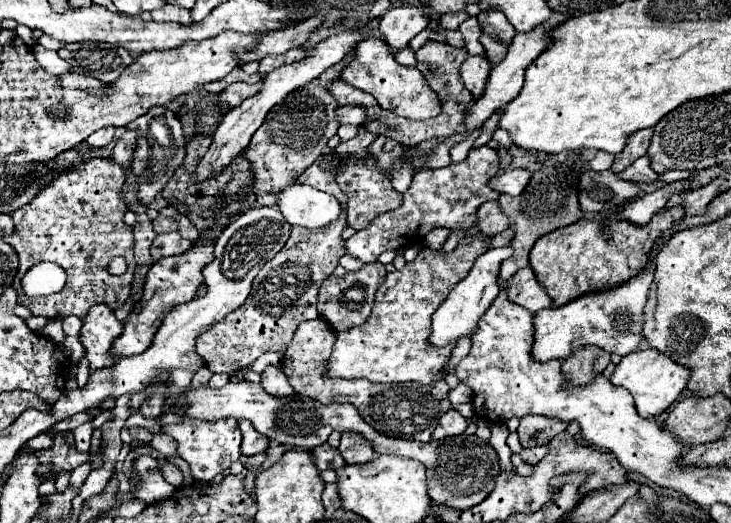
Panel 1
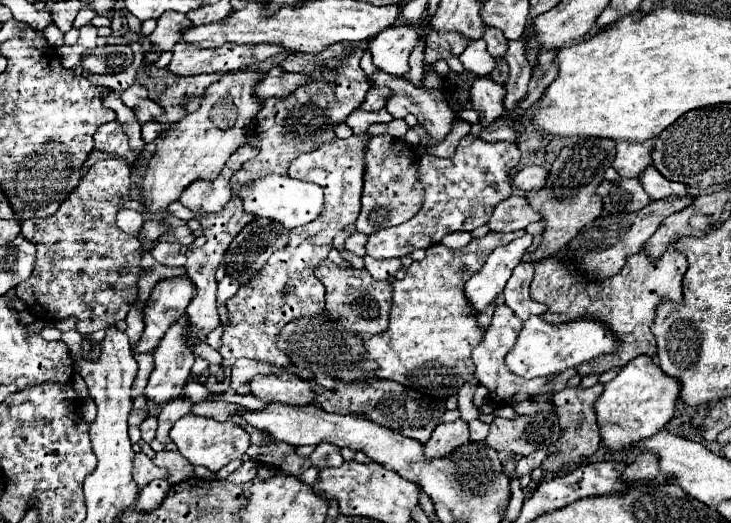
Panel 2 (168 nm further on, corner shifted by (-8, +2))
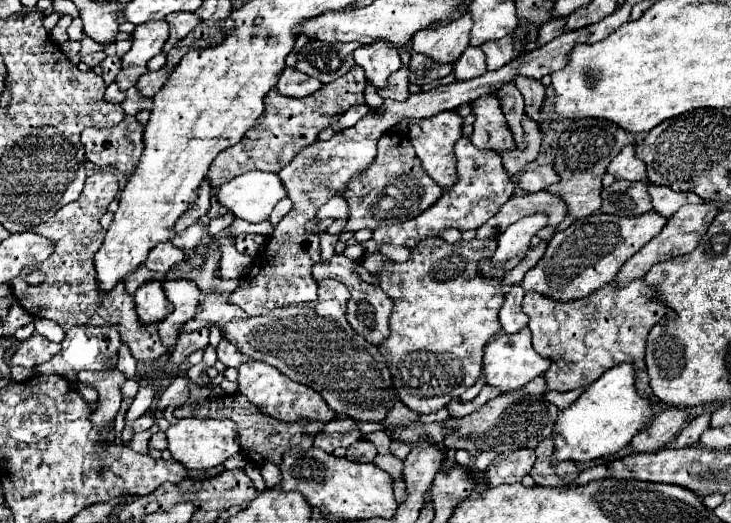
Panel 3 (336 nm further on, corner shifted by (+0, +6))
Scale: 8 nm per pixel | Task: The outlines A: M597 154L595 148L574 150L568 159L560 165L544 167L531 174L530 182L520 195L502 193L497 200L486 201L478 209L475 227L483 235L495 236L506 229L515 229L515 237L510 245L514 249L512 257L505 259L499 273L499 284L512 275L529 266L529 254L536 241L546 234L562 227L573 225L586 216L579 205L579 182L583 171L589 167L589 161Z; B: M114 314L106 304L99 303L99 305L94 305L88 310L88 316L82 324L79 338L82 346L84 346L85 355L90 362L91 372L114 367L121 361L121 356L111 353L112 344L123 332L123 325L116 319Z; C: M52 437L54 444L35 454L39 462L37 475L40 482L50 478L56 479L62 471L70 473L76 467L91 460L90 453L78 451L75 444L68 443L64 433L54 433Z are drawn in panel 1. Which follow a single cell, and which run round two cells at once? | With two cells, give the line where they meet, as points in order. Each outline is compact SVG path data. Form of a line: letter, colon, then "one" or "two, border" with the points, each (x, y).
A: two, border (497, 200), (496, 202), (500, 209), (510, 220), (511, 227)
B: one
C: one

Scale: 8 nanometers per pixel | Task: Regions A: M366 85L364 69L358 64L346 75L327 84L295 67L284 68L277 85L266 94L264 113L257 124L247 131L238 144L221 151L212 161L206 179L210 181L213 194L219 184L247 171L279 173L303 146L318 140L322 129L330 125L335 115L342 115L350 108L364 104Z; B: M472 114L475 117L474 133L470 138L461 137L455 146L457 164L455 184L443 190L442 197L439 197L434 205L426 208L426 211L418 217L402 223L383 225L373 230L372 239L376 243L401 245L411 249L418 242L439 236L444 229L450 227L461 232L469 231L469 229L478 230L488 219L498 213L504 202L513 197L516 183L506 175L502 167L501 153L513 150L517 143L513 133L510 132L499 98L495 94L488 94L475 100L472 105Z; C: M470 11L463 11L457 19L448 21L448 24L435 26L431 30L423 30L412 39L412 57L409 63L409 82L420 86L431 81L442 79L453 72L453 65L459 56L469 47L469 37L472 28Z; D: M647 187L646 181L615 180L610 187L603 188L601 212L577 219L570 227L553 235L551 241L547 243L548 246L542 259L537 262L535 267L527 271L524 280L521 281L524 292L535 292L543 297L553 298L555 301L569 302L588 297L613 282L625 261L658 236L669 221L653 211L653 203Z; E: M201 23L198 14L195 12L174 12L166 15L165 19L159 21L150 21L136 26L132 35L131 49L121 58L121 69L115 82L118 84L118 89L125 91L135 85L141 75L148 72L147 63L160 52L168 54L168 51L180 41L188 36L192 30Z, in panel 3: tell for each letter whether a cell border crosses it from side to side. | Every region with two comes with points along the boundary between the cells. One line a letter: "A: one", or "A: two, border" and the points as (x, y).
A: two, border (275, 86), (282, 94), (294, 97), (307, 96), (325, 86)
B: two, border (470, 138), (470, 142), (475, 147), (492, 149), (500, 154)
C: two, border (413, 52), (419, 52), (439, 64), (448, 63), (452, 66)
D: two, border (652, 210), (636, 216), (618, 216), (601, 212)
E: two, border (165, 19), (168, 26), (168, 34), (162, 46), (162, 51)

